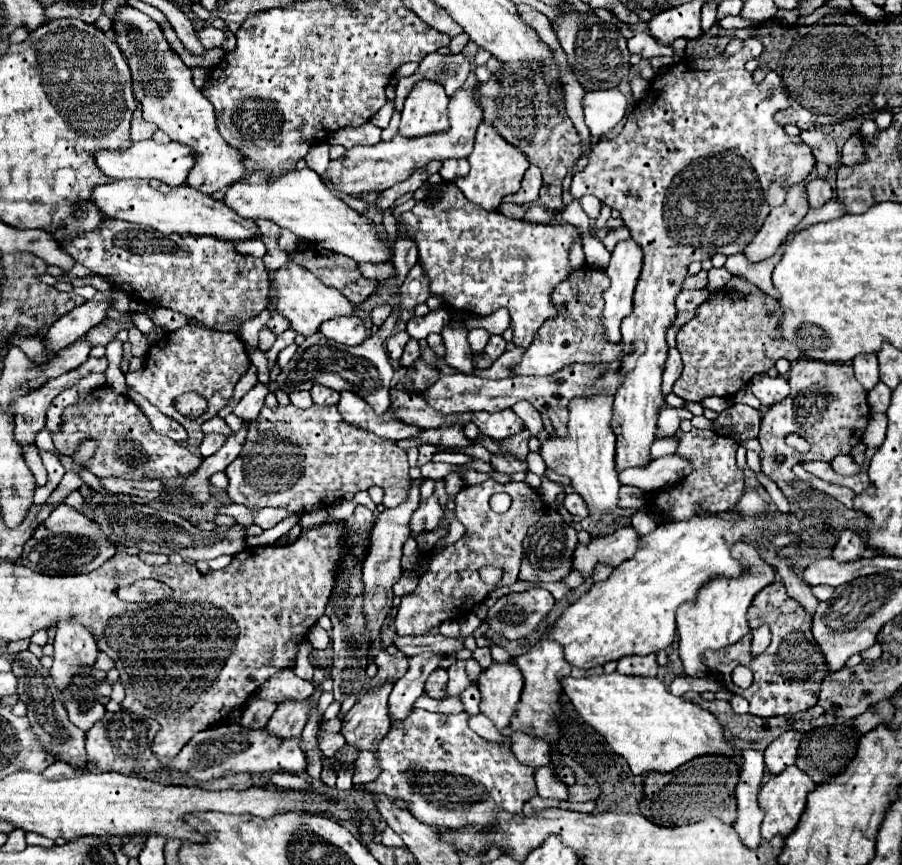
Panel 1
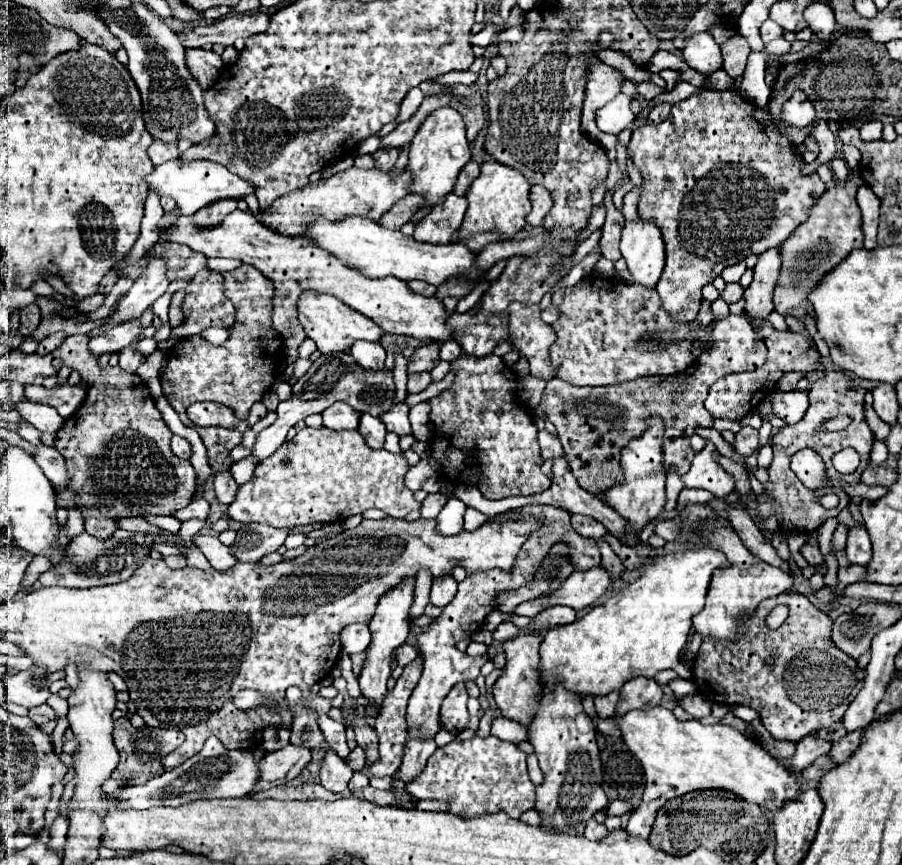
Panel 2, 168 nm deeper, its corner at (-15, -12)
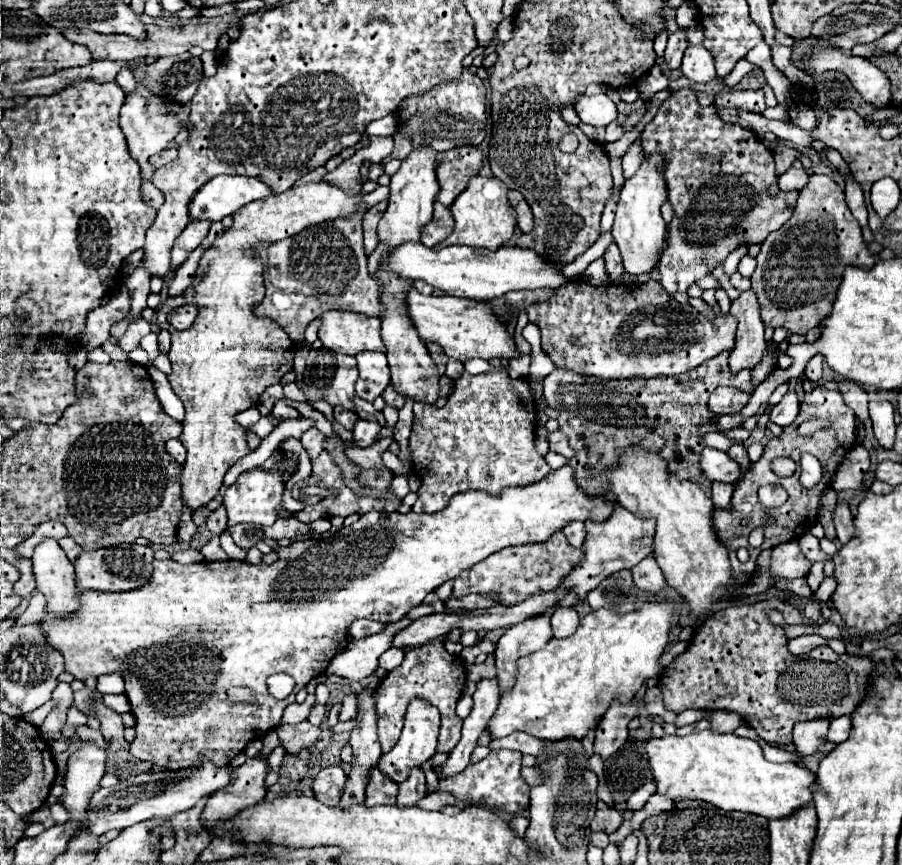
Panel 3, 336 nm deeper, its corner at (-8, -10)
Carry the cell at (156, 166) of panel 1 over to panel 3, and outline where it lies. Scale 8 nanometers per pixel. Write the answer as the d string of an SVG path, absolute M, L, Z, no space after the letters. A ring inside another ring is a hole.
M220 174L208 180L190 200L188 210L194 220L218 222L234 214L240 206L270 196L270 188L256 178Z

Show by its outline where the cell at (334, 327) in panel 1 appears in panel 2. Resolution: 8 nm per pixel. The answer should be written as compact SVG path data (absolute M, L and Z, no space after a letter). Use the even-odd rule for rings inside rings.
M359 340L351 346L351 356L355 358L355 362L359 362L359 366L369 368L369 370L383 370L385 364L385 350L381 344L377 342L365 342Z

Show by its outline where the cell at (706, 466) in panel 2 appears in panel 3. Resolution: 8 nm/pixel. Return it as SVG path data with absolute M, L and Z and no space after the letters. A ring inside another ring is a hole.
M704 448L702 450L700 468L702 468L702 474L710 482L734 484L740 478L740 466L734 460L730 460L726 452L720 452L716 448Z

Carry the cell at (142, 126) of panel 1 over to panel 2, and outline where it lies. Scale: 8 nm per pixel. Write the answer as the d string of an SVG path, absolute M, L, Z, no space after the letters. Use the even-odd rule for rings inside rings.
M155 140L151 146L149 146L149 158L155 166L167 162L167 160L175 160L179 156L179 150L177 150L177 142L159 142Z

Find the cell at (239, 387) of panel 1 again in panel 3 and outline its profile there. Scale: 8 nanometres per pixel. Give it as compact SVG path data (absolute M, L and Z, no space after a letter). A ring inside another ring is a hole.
M248 408L248 410L236 414L236 422L238 422L242 428L248 428L248 426L256 424L258 420L260 420L260 412L258 412L256 408Z

